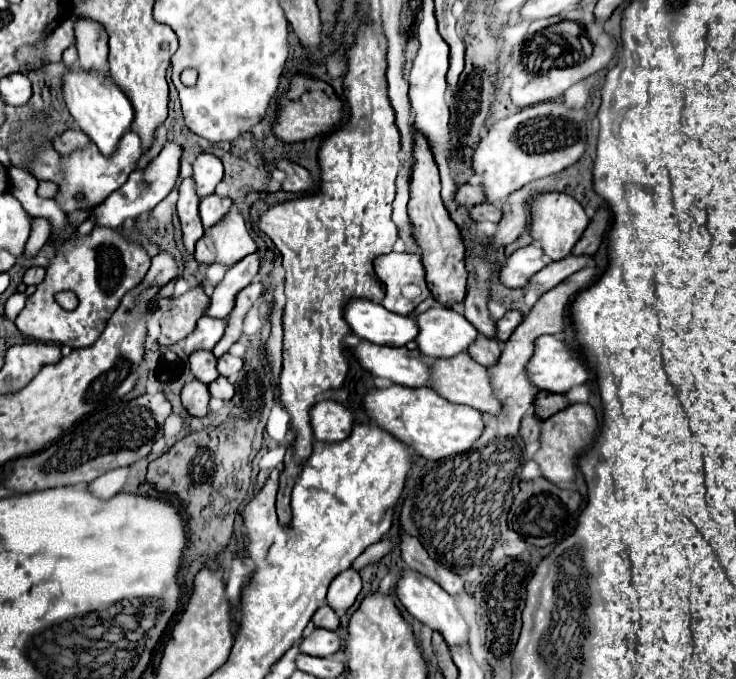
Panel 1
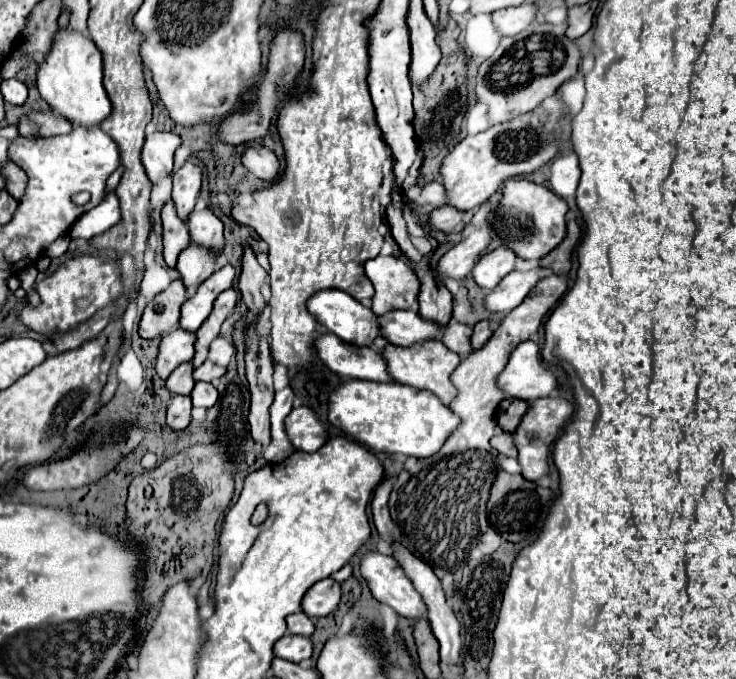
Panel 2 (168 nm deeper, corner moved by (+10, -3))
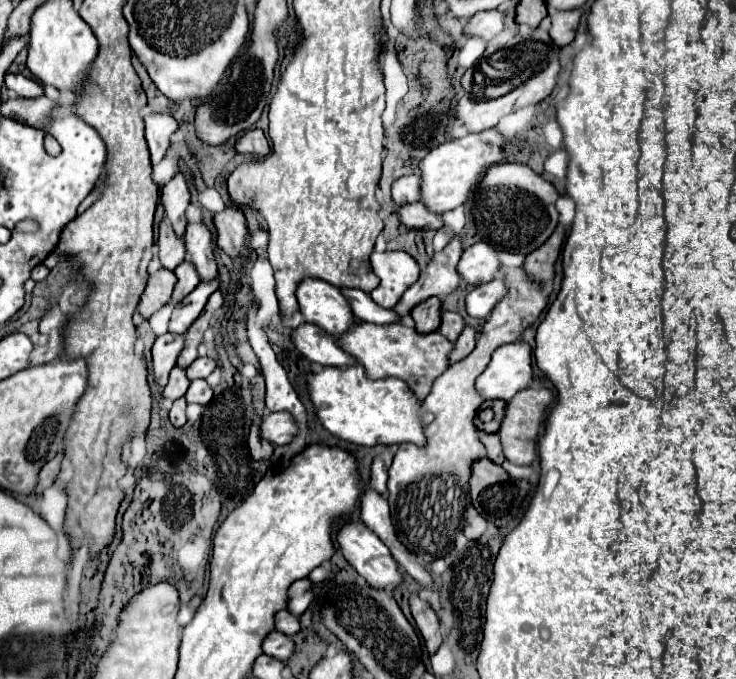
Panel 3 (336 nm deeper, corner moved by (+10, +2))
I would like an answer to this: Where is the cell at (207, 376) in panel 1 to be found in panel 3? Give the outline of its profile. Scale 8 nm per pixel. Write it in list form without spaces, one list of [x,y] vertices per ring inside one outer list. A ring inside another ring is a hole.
[[[174,367],[174,369],[170,371],[170,379],[168,379],[168,385],[164,387],[162,395],[164,395],[166,399],[172,399],[172,401],[174,401],[174,399],[178,399],[178,397],[182,397],[182,395],[186,393],[188,385],[190,385],[190,381],[186,379],[184,369]]]

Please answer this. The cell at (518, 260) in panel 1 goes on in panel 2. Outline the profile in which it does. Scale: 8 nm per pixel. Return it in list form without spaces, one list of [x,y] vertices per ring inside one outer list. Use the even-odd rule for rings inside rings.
[[[496,248],[494,252],[484,254],[472,272],[476,284],[484,290],[496,288],[500,284],[500,280],[514,270],[516,258],[518,256],[510,248]]]

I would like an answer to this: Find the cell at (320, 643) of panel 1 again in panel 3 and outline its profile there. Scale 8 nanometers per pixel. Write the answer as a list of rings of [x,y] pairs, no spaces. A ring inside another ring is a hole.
[[[270,631],[262,643],[262,651],[274,659],[288,659],[294,653],[294,643],[290,637],[282,635],[280,631]]]

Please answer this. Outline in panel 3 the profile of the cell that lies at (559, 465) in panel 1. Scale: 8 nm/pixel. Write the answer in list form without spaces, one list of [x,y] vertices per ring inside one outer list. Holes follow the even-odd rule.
[[[528,387],[528,389],[518,391],[514,395],[514,399],[510,399],[506,403],[506,411],[504,411],[502,425],[498,429],[498,437],[500,437],[500,443],[502,443],[504,457],[510,463],[514,463],[514,465],[530,465],[534,461],[534,457],[536,457],[536,441],[538,441],[546,411],[552,405],[552,401],[554,401],[554,397],[546,387],[542,387],[542,389]]]

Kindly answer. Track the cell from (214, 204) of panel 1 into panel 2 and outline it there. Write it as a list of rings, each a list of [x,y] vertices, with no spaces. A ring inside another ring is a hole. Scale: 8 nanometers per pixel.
[[[194,210],[188,216],[188,230],[194,242],[198,242],[204,248],[212,248],[218,250],[222,246],[222,238],[224,238],[224,224],[220,222],[220,218],[210,210]]]

